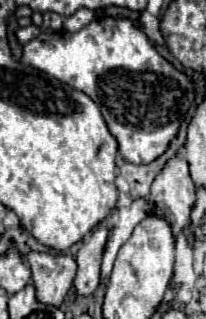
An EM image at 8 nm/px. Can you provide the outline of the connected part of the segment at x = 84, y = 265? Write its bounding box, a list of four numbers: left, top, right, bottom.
[74,225,110,295]

